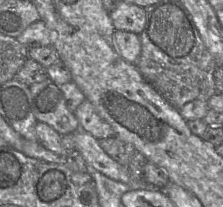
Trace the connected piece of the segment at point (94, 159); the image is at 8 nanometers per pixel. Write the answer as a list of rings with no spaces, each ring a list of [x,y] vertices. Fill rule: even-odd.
[[[77,130],[74,135],[76,150],[86,160],[89,169],[94,169],[105,176],[128,184],[131,189],[150,187],[145,180],[134,180],[130,175],[127,166],[124,166],[112,159],[100,146],[99,140],[90,133]]]

